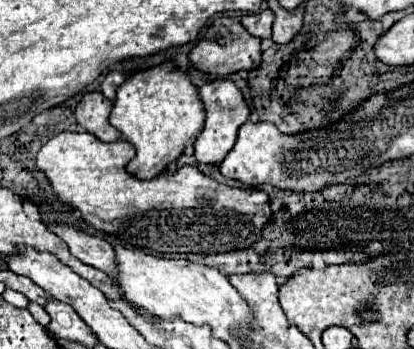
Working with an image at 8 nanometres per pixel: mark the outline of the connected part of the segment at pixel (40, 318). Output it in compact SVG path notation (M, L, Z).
M28 303L28 311L34 315L34 319L40 323L40 325L48 325L50 323L50 315L44 311L44 307L38 307L38 303Z

